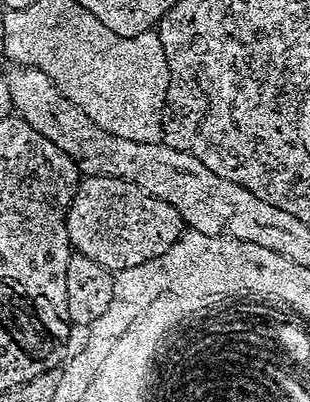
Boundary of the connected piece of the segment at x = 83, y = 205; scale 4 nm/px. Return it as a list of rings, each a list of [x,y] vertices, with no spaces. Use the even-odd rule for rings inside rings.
[[[105,173],[90,174],[94,175],[87,179],[85,176],[79,182],[70,212],[66,214],[71,244],[79,252],[111,255],[133,265],[164,253],[184,233],[182,214],[167,199],[159,199],[129,179]]]

